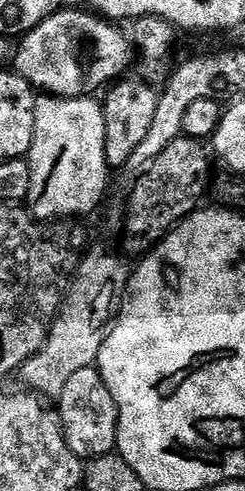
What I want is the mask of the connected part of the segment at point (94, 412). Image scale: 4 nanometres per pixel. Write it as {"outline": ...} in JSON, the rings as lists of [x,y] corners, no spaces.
{"outline":[[[95,367],[79,371],[68,381],[67,387],[63,387],[59,412],[67,447],[71,447],[82,462],[94,461],[116,450],[117,404],[111,399],[111,391],[107,391],[107,383],[103,383],[101,373]]]}

